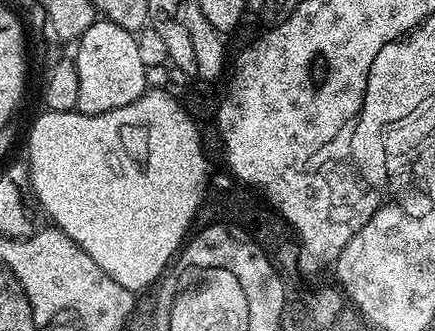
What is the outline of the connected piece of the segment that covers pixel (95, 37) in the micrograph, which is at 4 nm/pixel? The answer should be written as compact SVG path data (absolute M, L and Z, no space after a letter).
M97 20L93 26L86 28L84 35L75 43L74 61L78 72L78 100L76 110L82 114L101 114L114 108L122 108L126 104L134 104L149 89L148 74L144 71L144 54L136 43L137 35L126 28L118 28L118 24Z

